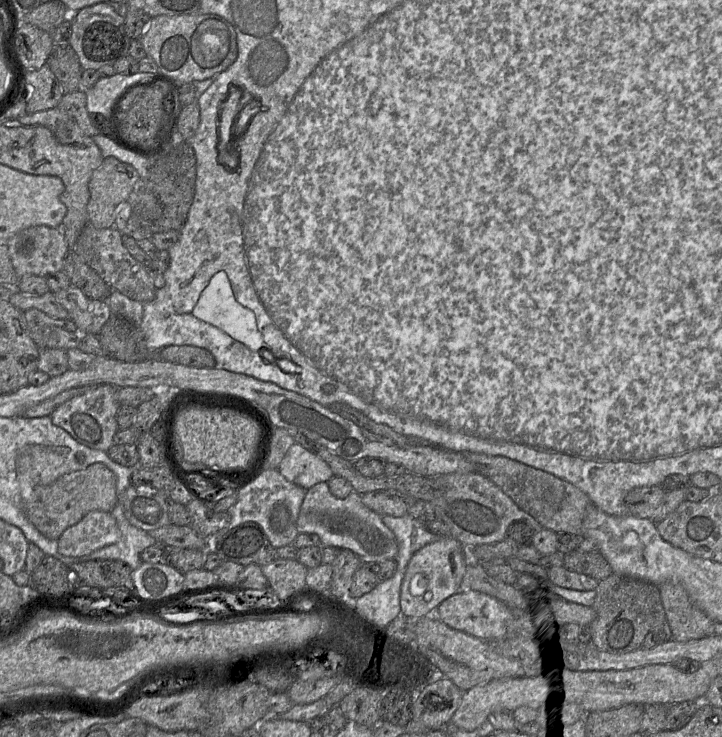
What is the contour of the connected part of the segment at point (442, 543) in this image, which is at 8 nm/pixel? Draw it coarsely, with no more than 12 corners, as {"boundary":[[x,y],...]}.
{"boundary":[[442,537],[411,557],[400,590],[408,618],[461,590],[464,546]]}

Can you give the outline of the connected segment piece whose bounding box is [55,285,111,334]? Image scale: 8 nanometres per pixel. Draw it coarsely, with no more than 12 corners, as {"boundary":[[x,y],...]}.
{"boundary":[[71,285],[55,293],[80,334],[98,334],[111,317],[106,300]]}

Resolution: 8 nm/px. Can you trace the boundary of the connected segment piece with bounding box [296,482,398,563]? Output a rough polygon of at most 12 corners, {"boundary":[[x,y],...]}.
{"boundary":[[327,482],[306,490],[298,533],[365,563],[396,559],[382,517]]}

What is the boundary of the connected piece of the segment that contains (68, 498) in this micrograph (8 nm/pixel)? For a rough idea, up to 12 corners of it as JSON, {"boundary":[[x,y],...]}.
{"boundary":[[105,464],[35,487],[25,514],[58,540],[89,512],[111,512],[116,475]]}

